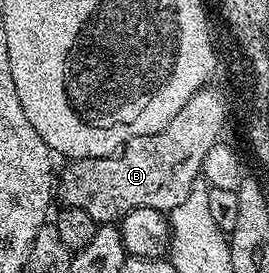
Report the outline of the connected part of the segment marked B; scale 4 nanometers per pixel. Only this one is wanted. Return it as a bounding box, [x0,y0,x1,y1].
[57,92,223,225]

